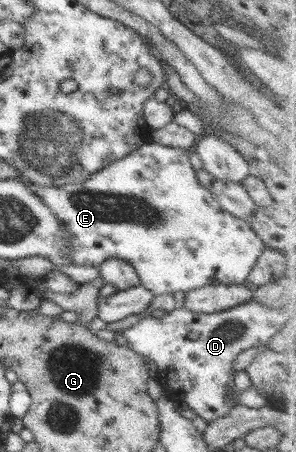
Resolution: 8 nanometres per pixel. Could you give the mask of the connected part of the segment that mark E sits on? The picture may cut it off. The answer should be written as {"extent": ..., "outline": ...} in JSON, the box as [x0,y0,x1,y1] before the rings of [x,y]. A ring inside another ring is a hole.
{"extent":[27,141,266,296],"outline":[[[149,141],[141,145],[141,147],[135,151],[128,153],[125,157],[112,161],[109,165],[100,169],[85,181],[74,184],[66,183],[59,187],[55,187],[54,185],[35,185],[34,183],[27,183],[27,185],[32,192],[35,192],[43,200],[47,208],[53,210],[53,215],[55,215],[55,218],[59,221],[59,225],[65,229],[65,233],[71,235],[69,259],[71,259],[71,263],[75,266],[93,266],[99,269],[101,263],[105,263],[105,259],[115,259],[115,257],[117,257],[117,259],[123,259],[125,263],[129,263],[129,265],[135,269],[140,280],[140,286],[151,291],[153,296],[175,294],[178,291],[185,294],[191,292],[191,290],[209,285],[244,285],[266,246],[256,235],[255,231],[249,228],[246,221],[233,217],[231,213],[222,210],[219,202],[215,199],[215,196],[210,190],[199,184],[199,180],[197,180],[197,176],[195,176],[196,171],[193,170],[193,166],[191,166],[191,162],[189,162],[191,152],[191,149],[172,148]]]}

